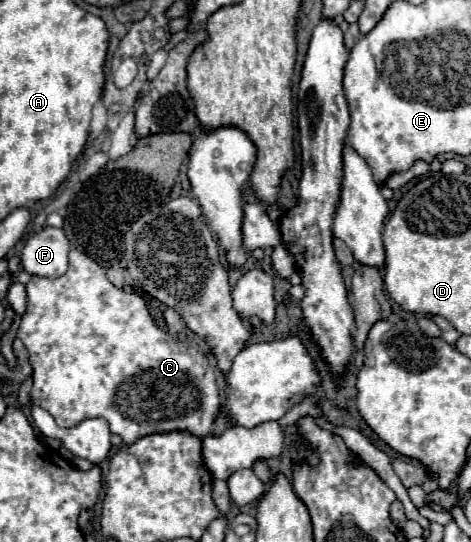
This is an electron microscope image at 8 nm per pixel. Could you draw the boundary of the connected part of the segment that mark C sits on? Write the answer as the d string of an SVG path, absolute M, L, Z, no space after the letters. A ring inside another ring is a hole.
M72 248L70 254L68 254L68 270L66 270L66 274L62 274L62 276L58 276L54 280L30 278L30 282L26 284L26 300L28 300L28 306L26 306L26 312L20 318L18 338L24 342L24 346L26 346L28 354L30 354L32 380L34 380L30 396L32 396L32 402L36 406L48 410L54 416L58 426L70 428L70 426L76 426L82 420L88 420L88 418L104 418L110 424L110 432L118 434L124 444L134 444L138 438L146 436L146 434L166 432L166 430L190 430L190 434L198 434L200 438L204 438L204 436L208 436L212 432L212 424L214 424L214 418L216 418L218 408L220 408L220 390L218 390L218 384L216 384L214 368L208 364L208 360L200 352L196 352L194 348L184 346L182 342L174 340L168 332L160 330L154 324L144 300L134 292L124 292L124 290L116 288L106 278L104 266L96 264L84 252Z

